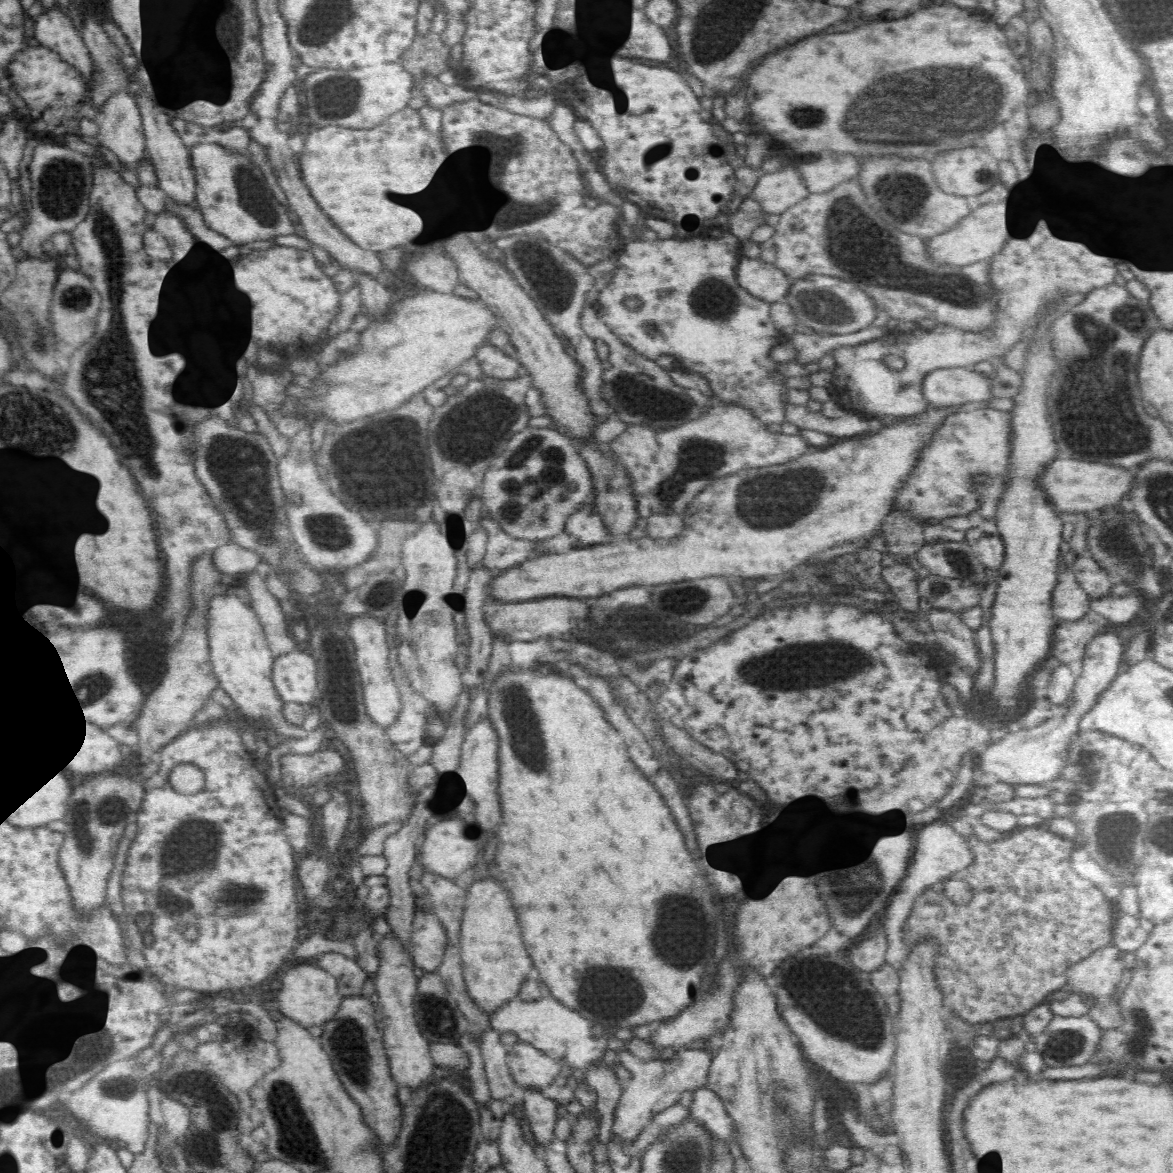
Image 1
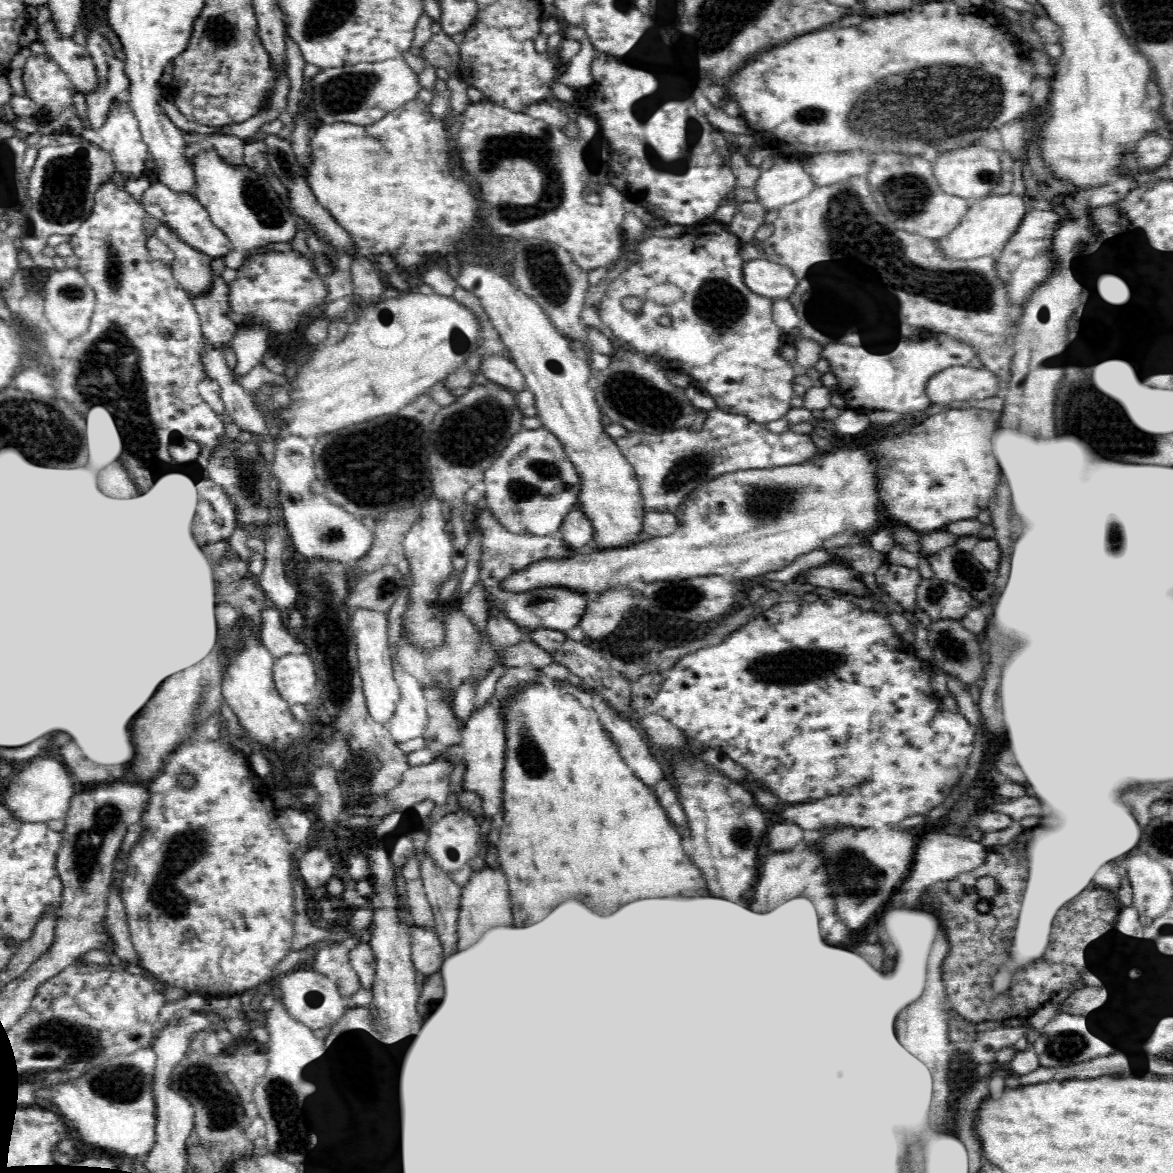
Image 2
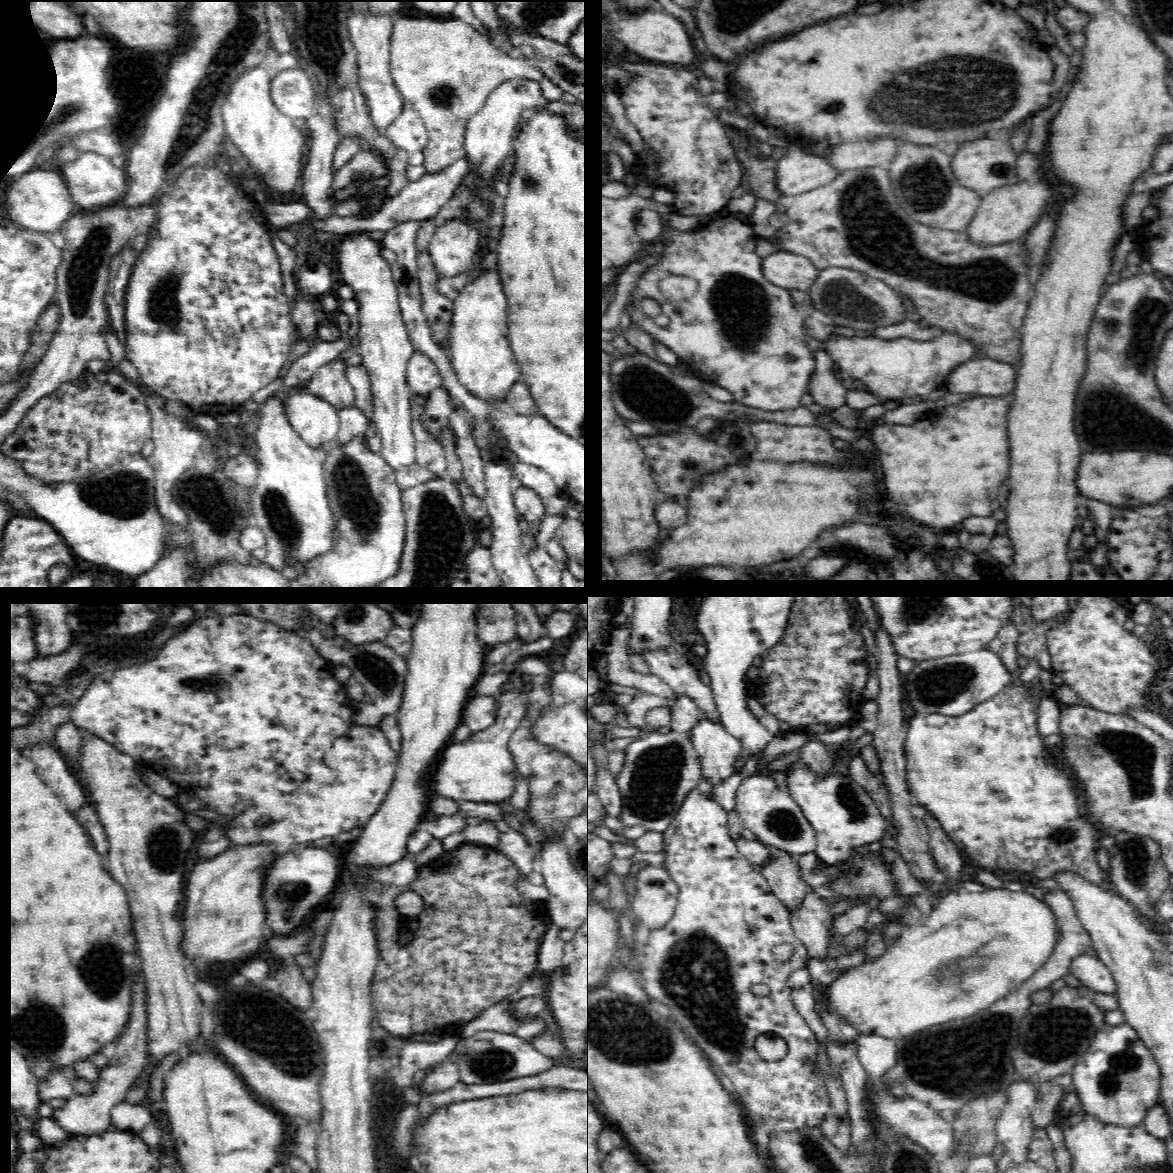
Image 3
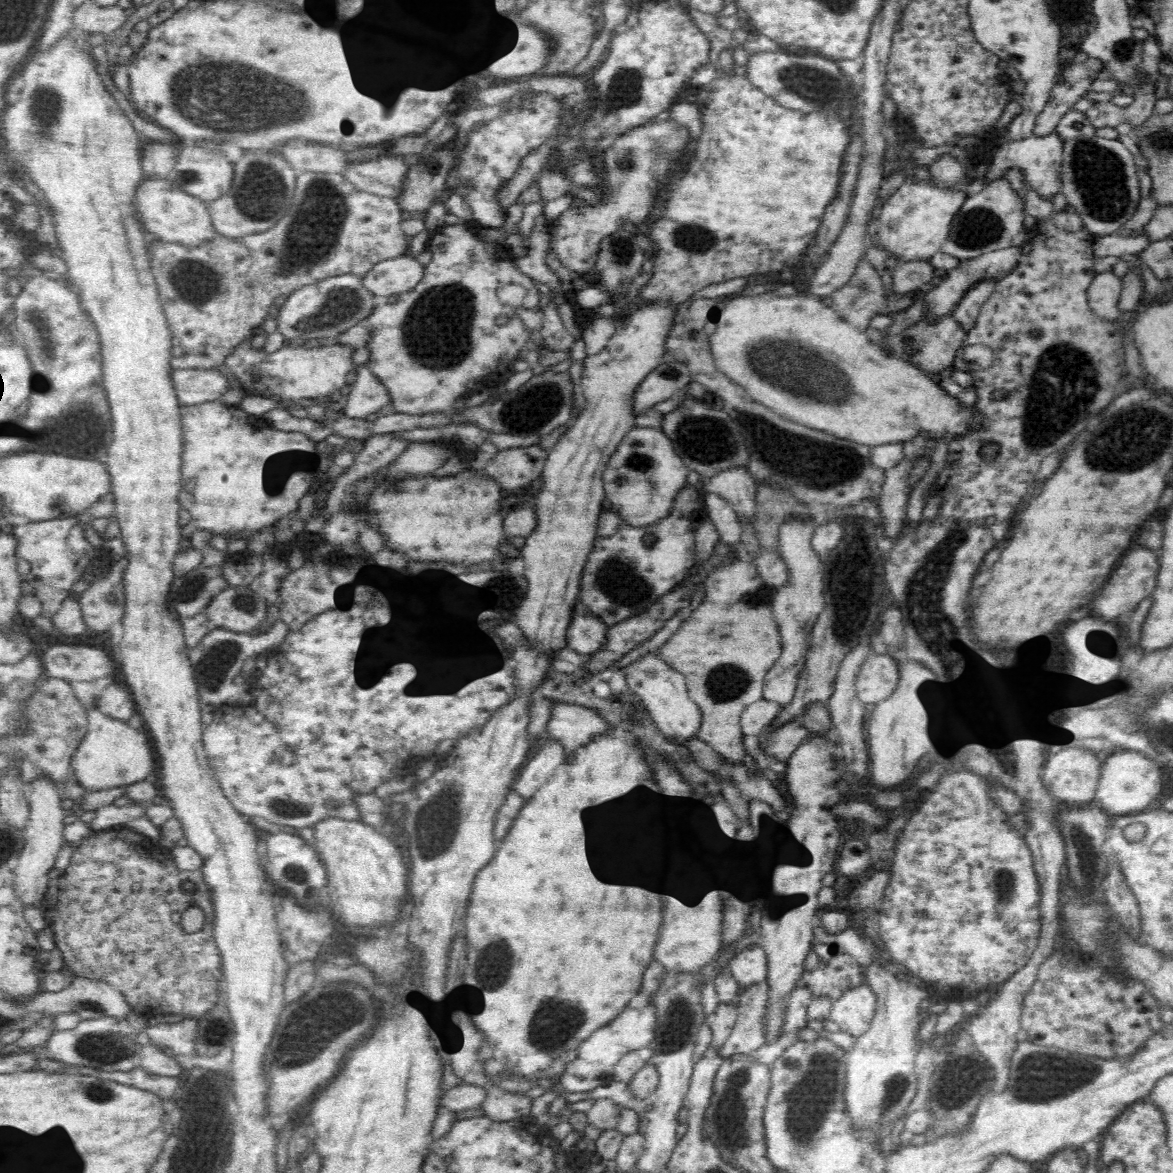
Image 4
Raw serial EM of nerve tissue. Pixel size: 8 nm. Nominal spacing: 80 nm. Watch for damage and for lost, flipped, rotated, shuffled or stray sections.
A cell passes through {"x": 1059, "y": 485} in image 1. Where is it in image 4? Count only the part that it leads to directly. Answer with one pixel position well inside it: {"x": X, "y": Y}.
{"x": 48, "y": 486}

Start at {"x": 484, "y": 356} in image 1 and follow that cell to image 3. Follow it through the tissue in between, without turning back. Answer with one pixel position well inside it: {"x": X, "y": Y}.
{"x": 1089, "y": 970}

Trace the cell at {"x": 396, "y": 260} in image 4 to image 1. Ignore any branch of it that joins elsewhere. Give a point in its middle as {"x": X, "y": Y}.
{"x": 769, "y": 283}

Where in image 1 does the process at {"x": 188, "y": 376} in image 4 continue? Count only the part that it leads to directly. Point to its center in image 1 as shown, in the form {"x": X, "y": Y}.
{"x": 952, "y": 386}

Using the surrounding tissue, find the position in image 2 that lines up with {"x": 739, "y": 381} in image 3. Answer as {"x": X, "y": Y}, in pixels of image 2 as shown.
{"x": 724, "y": 388}

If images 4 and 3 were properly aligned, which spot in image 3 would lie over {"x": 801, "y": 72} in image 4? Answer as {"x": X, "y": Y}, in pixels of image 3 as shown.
{"x": 959, "y": 668}

